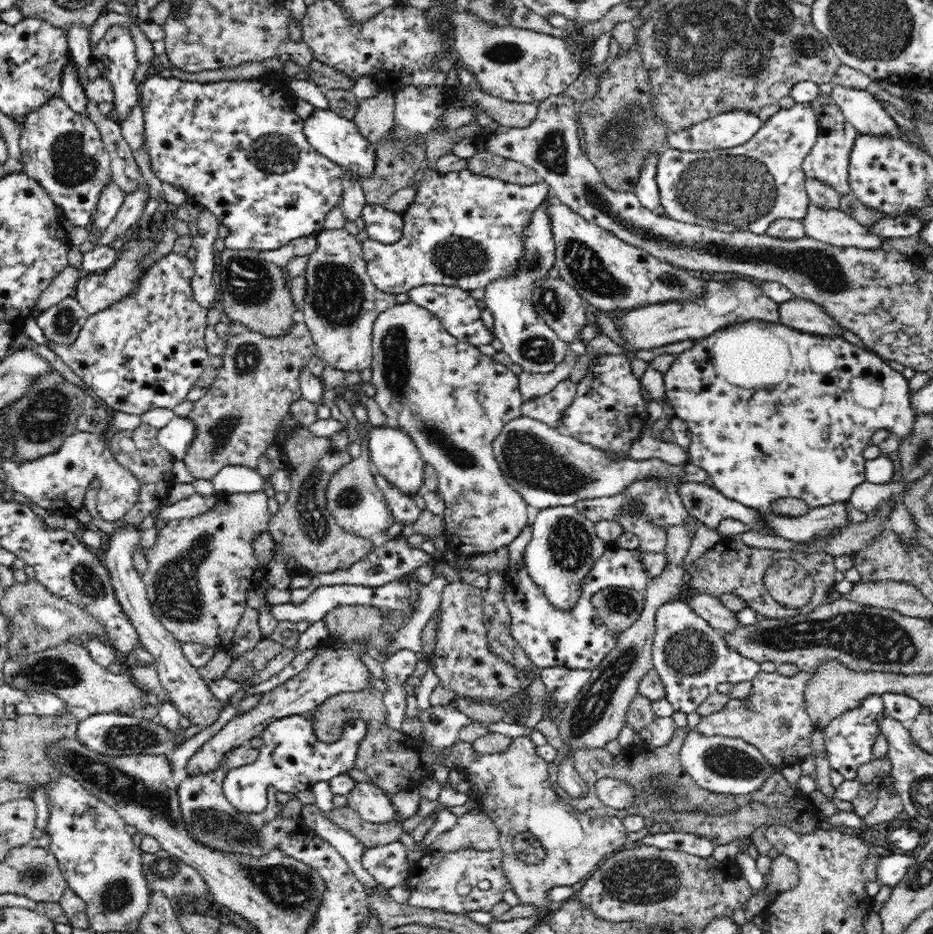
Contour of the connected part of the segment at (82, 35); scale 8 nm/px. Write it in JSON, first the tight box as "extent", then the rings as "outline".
{"extent":[67,26,91,86],"outline":[[[70,26],[67,32],[67,43],[69,48],[69,58],[72,64],[77,67],[79,82],[86,86],[86,69],[91,64],[90,49],[90,26]]]}

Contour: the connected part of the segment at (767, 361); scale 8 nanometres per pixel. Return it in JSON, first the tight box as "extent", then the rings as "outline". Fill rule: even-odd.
{"extent":[663,319,915,513],"outline":[[[752,319],[731,324],[729,327],[713,332],[706,338],[694,342],[693,346],[679,355],[670,368],[663,373],[666,397],[674,409],[675,416],[688,425],[692,442],[690,442],[687,462],[690,462],[705,474],[710,476],[713,487],[724,496],[737,500],[748,508],[754,508],[760,513],[770,511],[772,501],[784,497],[800,498],[811,507],[836,504],[837,501],[849,501],[852,491],[867,481],[865,462],[862,457],[864,448],[870,445],[872,435],[880,429],[890,431],[891,436],[898,440],[906,439],[914,432],[915,415],[911,407],[910,385],[902,373],[894,371],[885,361],[873,351],[863,349],[846,341],[840,335],[820,336],[805,333],[780,322],[766,322]]]}

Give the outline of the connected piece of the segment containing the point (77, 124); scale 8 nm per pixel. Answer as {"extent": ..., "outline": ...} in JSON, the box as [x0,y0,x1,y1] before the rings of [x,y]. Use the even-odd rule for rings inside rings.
{"extent":[14,94,113,228],"outline":[[[58,94],[56,98],[48,100],[46,107],[22,119],[14,119],[14,123],[22,127],[20,149],[24,173],[28,174],[28,177],[35,178],[43,186],[53,203],[60,206],[70,223],[89,228],[102,189],[113,179],[111,159],[94,122],[89,117],[84,118],[74,113]]]}

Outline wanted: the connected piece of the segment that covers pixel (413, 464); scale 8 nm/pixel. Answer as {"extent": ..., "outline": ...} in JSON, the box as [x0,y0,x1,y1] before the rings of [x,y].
{"extent":[368,425,425,498],"outline":[[[389,425],[376,427],[376,430],[369,436],[368,446],[372,466],[376,467],[377,474],[380,474],[389,483],[389,486],[393,486],[401,494],[408,495],[409,498],[425,490],[423,484],[425,462],[422,460],[416,443],[412,442],[412,439],[406,436],[400,427]]]}

